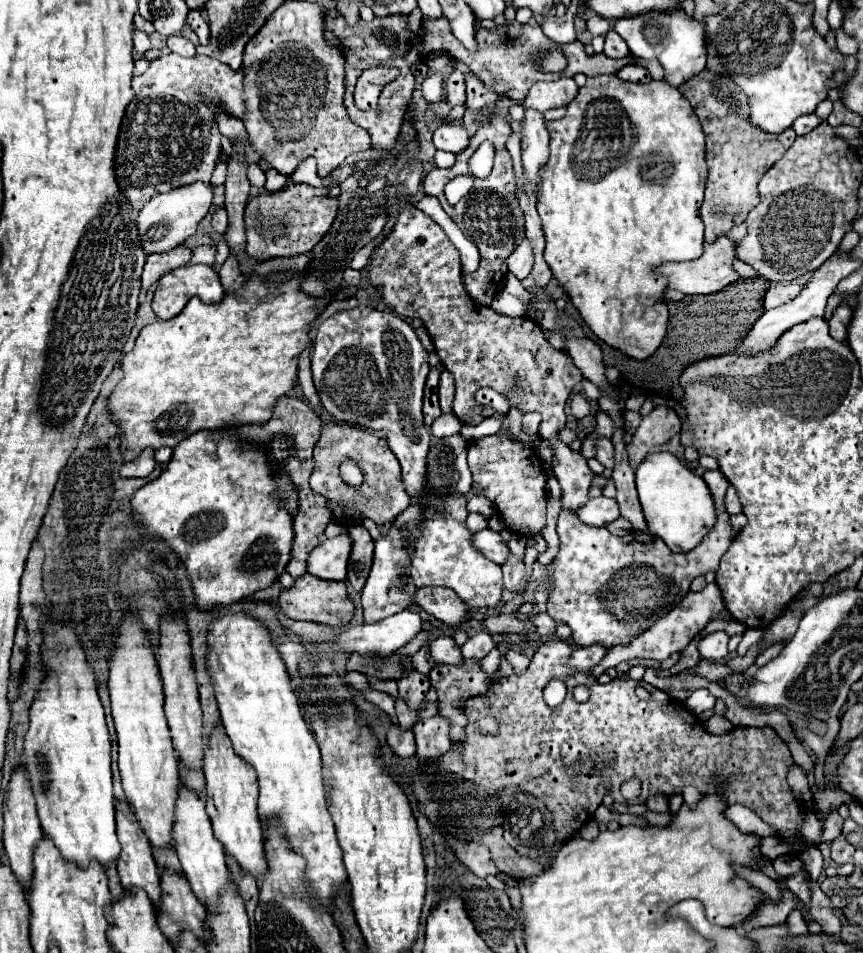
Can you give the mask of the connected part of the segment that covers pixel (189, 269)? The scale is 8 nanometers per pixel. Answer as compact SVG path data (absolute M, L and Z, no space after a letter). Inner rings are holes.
M182 266L164 274L156 286L152 310L160 320L170 320L182 312L194 294L204 304L214 304L224 298L224 288L212 266Z

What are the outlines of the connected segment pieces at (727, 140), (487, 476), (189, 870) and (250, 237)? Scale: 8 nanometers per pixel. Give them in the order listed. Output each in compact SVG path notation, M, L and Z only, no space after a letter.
M702 70L700 74L692 76L688 82L678 86L680 94L690 100L692 108L696 110L696 116L702 122L704 134L706 134L706 164L708 164L708 182L706 182L706 198L702 204L702 222L706 226L706 242L714 242L718 236L724 236L732 226L738 226L746 220L748 212L758 204L758 182L760 178L784 156L784 152L792 146L796 140L796 134L792 128L780 132L780 134L768 134L754 126L748 118L748 98L746 94L736 88L736 82L732 82L728 76Z
M498 432L494 436L480 438L470 444L468 466L474 476L474 490L486 494L496 504L508 530L534 536L546 524L546 474L534 448L512 440L508 434Z
M184 784L178 786L178 800L176 800L176 816L174 816L174 826L172 826L172 838L174 838L174 848L178 852L182 872L188 878L194 894L198 900L208 908L214 910L216 900L220 896L220 888L228 882L228 868L226 868L226 856L222 844L216 840L212 832L210 818L206 814L204 802L198 798L198 794Z
M290 174L282 190L266 196L256 196L246 202L244 230L246 230L246 252L256 260L268 260L274 256L294 256L310 252L330 230L338 200L328 198L328 190L314 188L308 184L292 182Z

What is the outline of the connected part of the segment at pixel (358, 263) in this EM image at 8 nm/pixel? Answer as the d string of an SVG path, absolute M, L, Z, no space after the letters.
M374 238L374 240L370 240L362 250L358 250L356 256L354 256L354 260L352 260L352 264L350 264L350 268L362 270L362 268L368 264L368 260L370 260L370 256L372 256L372 252L374 252L376 246L378 246L378 240Z

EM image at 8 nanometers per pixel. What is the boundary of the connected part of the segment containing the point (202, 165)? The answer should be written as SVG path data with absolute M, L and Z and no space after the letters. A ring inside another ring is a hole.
M168 54L168 56L162 56L162 58L154 60L154 62L150 64L150 68L148 68L142 76L136 76L136 78L132 80L132 88L134 88L134 94L136 94L136 96L134 96L134 100L128 104L126 114L124 114L124 124L122 124L120 140L118 140L118 148L116 148L116 176L118 176L118 184L120 184L122 192L128 196L128 200L130 200L130 204L132 204L132 208L134 208L136 212L138 212L152 196L156 196L156 194L160 194L160 192L166 192L166 190L172 190L172 188L180 188L180 186L192 184L192 182L196 182L196 180L202 180L202 182L210 184L210 176L212 176L212 172L214 172L214 164L216 164L216 160L218 160L218 156L220 156L220 152L222 152L222 146L220 146L220 130L218 130L218 124L216 124L216 120L214 120L214 110L212 110L212 106L218 108L220 104L226 104L226 112L230 112L234 118L242 118L242 116L244 116L242 78L244 78L244 76L242 76L242 70L232 72L226 64L220 64L218 60L212 60L212 58L208 58L208 56L184 58L184 56L178 56L178 54ZM200 90L206 94L206 98L210 100L212 106L208 106L208 102L200 102L200 100L198 100L196 92L200 92Z

